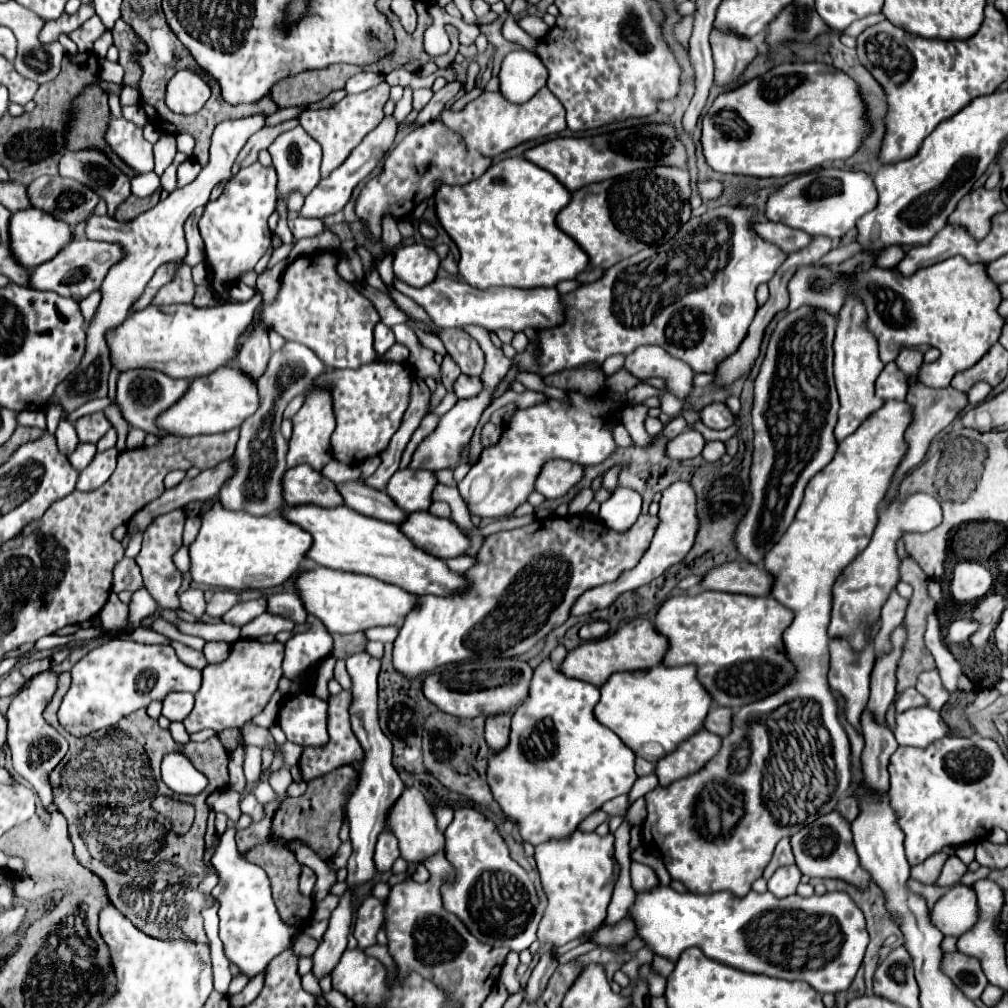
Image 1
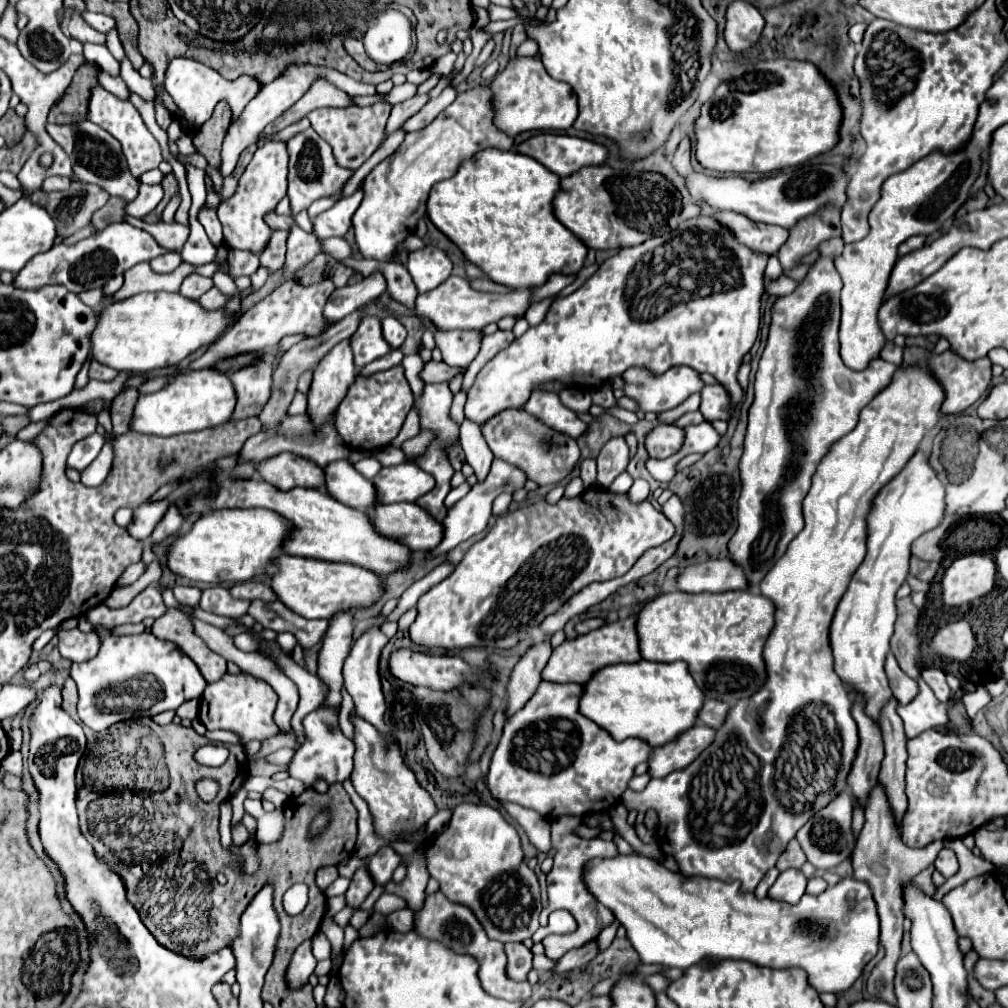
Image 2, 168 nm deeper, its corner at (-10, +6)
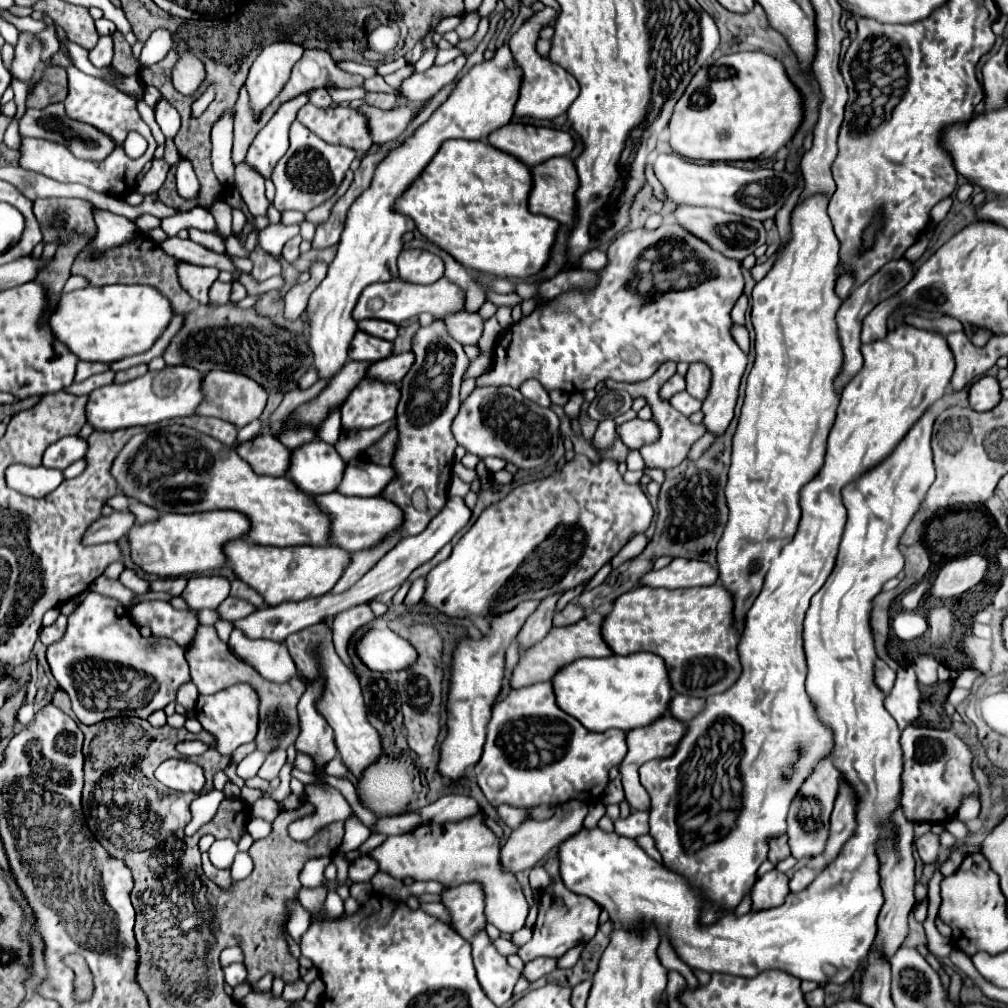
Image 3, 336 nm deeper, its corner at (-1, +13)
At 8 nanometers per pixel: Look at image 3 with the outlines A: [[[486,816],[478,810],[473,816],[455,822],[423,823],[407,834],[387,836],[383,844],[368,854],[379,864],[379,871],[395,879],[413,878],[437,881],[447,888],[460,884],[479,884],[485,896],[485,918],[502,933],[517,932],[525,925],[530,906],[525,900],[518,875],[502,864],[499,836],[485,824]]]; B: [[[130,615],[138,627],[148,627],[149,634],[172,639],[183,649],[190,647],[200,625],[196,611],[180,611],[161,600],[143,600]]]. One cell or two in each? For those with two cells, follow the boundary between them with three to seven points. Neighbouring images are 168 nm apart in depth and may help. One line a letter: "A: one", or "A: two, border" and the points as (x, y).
A: one
B: one

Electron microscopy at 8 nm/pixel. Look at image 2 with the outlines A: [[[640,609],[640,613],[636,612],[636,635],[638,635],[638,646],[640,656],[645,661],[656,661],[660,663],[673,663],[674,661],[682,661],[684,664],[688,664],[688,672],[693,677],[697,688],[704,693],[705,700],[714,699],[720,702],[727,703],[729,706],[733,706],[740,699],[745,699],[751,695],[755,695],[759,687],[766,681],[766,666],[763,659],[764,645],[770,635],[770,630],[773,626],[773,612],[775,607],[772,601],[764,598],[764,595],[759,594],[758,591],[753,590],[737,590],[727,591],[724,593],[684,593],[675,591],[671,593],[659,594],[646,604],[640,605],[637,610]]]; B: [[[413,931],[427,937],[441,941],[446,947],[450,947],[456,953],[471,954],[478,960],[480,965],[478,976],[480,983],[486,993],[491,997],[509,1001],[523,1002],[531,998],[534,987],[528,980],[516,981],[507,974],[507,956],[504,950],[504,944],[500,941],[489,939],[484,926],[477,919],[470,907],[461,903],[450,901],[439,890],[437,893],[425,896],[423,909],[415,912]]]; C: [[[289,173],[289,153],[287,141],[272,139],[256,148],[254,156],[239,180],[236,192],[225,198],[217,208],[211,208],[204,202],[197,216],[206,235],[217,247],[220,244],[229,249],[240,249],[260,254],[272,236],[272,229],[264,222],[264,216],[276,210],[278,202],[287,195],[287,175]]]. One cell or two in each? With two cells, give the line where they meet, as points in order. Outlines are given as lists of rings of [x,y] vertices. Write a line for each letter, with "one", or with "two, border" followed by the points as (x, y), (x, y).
A: one
B: one
C: two, border (217, 208), (216, 214), (222, 227), (223, 243)

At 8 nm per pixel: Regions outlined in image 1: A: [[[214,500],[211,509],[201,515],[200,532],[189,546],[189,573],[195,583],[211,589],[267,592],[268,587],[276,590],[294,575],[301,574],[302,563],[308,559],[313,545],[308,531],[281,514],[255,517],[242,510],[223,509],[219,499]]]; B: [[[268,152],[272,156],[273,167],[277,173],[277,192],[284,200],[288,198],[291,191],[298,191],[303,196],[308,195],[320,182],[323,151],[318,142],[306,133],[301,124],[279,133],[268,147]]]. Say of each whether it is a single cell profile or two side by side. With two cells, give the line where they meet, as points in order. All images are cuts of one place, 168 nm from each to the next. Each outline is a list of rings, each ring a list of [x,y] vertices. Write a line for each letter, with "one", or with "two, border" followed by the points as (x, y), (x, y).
A: one
B: one

